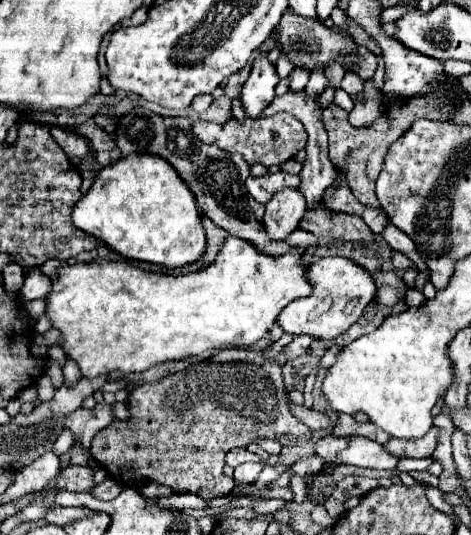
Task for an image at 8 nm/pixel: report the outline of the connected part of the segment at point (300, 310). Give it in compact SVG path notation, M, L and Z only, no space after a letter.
M327 256L315 260L307 276L313 282L313 294L307 298L297 298L291 304L287 304L277 318L283 330L295 336L311 334L315 338L337 338L341 332L345 332L351 324L359 320L363 308L377 294L377 286L369 270L343 256Z

